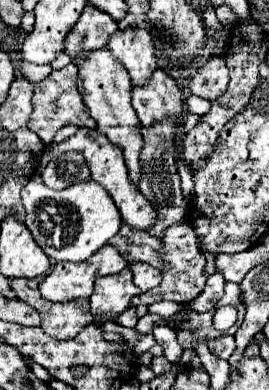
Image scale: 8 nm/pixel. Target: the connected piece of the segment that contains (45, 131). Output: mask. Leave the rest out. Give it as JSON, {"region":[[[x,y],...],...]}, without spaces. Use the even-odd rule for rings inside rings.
{"region":[[[68,64],[68,66],[62,68],[62,70],[54,70],[46,80],[38,82],[36,88],[34,88],[34,96],[32,96],[34,112],[32,112],[32,116],[30,116],[28,128],[34,130],[46,144],[50,144],[52,138],[54,138],[54,134],[56,134],[62,126],[68,126],[68,124],[86,126],[86,128],[96,128],[96,122],[94,122],[92,116],[88,114],[88,108],[84,106],[82,94],[80,94],[78,88],[76,88],[76,78],[78,78],[78,66],[76,66],[76,64]],[[46,96],[54,96],[56,106],[46,104]]]}

